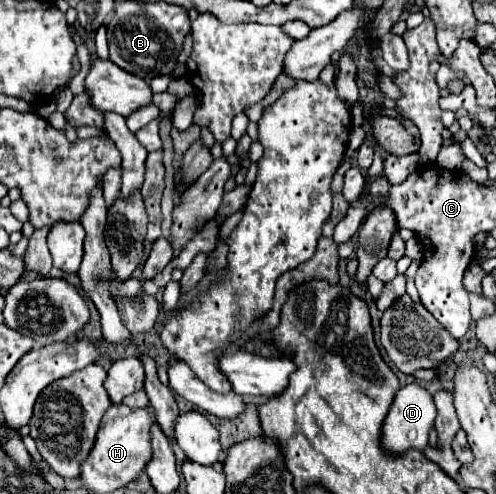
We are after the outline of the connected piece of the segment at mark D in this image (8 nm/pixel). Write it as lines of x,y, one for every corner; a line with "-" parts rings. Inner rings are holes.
408,384
400,388
396,400
392,402
392,410
388,412
388,420
384,420
384,444
392,448
392,452
406,452
408,448
422,450
428,446
428,434
434,428
436,406
432,394
420,384

